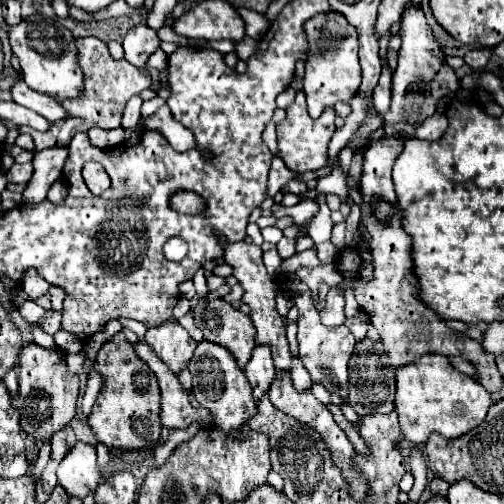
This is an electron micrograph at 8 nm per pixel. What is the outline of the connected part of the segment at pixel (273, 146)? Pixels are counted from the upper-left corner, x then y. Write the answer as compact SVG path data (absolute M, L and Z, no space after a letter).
M271 120L265 127L262 135L264 143L268 146L270 151L276 155L278 152L276 124Z

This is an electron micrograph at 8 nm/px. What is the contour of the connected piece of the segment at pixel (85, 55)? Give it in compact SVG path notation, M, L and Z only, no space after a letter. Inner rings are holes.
M80 38L78 40L78 50L80 50L80 66L84 70L84 96L78 100L66 100L62 102L64 108L70 112L70 118L74 118L72 122L54 122L52 128L48 132L36 132L28 126L22 126L20 132L28 132L34 138L36 144L36 152L44 150L44 148L52 148L55 146L68 146L78 132L88 132L90 128L102 128L102 130L112 130L120 126L120 118L122 118L122 110L126 106L126 102L140 94L142 90L150 88L150 74L146 70L134 68L128 60L114 60L106 48L104 42L100 42L98 38Z

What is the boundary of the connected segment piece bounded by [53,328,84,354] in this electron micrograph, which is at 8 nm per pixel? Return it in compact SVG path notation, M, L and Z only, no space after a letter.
M60 328L53 338L57 346L63 348L62 350L68 354L80 351L84 345L84 342L78 340L77 336L66 332L63 328Z

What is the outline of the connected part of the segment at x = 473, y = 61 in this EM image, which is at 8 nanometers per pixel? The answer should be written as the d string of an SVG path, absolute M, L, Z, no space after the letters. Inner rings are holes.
M484 48L470 50L470 52L466 54L466 64L468 64L470 68L480 70L480 68L486 66L486 62L490 60L490 56L492 56L492 50L484 50Z

